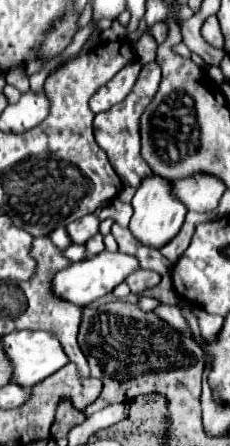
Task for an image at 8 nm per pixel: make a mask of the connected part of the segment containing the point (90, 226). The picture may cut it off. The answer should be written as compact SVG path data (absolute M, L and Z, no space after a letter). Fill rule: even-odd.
M87 214L87 216L71 222L67 226L67 230L75 244L85 244L89 238L93 238L99 232L99 224L101 224L101 220L95 214Z

